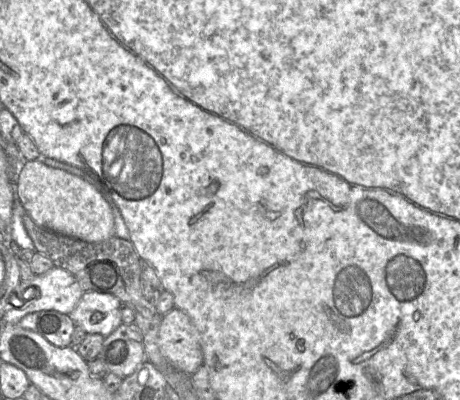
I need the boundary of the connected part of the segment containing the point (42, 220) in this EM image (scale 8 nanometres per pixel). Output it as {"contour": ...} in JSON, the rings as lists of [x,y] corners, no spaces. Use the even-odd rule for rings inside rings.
{"contour":[[[40,159],[26,161],[17,177],[17,198],[26,214],[40,227],[57,234],[62,234],[87,242],[102,242],[115,236],[115,219],[111,203],[103,192],[99,181],[88,174],[93,180],[83,180],[62,169],[51,167]]]}

